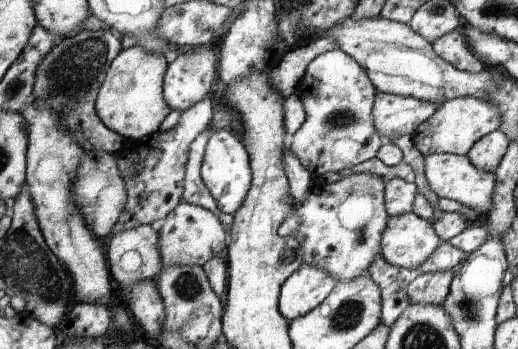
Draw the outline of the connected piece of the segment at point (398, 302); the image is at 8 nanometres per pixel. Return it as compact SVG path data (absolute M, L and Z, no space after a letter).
M379 254L371 264L371 272L368 273L378 282L382 288L383 312L382 322L391 326L399 320L399 316L405 312L405 308L412 302L409 298L408 286L420 274L415 270L395 266Z

